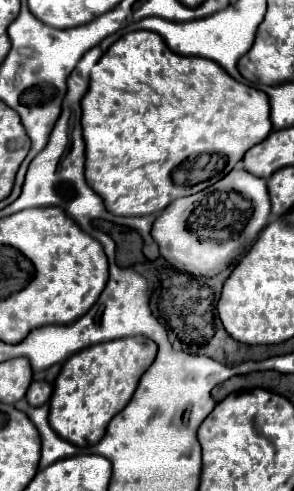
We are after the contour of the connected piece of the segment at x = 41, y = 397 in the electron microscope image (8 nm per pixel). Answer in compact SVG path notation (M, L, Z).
M34 381L26 393L26 401L32 405L32 407L40 407L44 403L50 401L50 395L52 395L52 385L46 383L46 381Z

